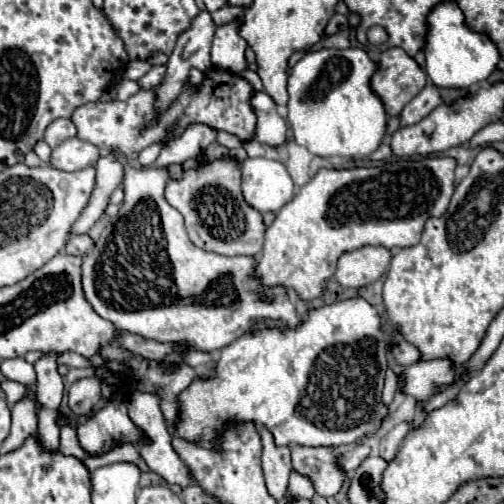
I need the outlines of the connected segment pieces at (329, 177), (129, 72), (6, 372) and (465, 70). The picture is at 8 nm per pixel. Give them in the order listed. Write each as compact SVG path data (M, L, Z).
M423 157L423 159L401 159L399 163L385 163L379 167L363 169L321 169L307 185L299 187L295 197L277 213L275 221L265 231L263 257L257 259L251 275L257 277L265 287L295 289L295 293L309 301L325 293L327 281L335 275L337 261L343 253L367 247L383 245L387 249L403 249L419 243L423 225L429 217L441 217L453 195L453 171L457 163L451 157Z
M129 61L129 63L127 63L127 69L125 69L125 73L123 73L123 77L133 79L133 81L139 81L149 69L151 69L151 65L149 65L147 61Z
M13 357L13 359L5 359L1 363L1 373L3 377L23 383L23 385L35 385L35 369L31 363L27 363L21 357Z
M439 3L427 17L427 45L425 45L425 73L433 81L435 87L453 87L453 89L469 89L477 83L487 81L487 77L497 69L499 51L491 43L487 35L471 31L465 21L461 9L451 3Z

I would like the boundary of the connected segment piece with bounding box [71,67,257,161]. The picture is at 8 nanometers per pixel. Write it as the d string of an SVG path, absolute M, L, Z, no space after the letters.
M211 67L205 71L203 83L199 87L187 81L179 97L163 111L155 109L157 87L153 87L153 89L141 89L127 101L115 99L107 103L95 101L91 105L83 105L73 113L71 121L77 127L79 139L89 141L103 151L117 147L125 159L135 161L139 151L143 151L145 147L153 143L167 143L169 133L173 133L173 137L179 137L193 123L203 123L215 131L227 131L231 135L237 135L241 141L251 141L257 127L257 115L251 107L251 97L253 97L253 85L247 79L227 69Z

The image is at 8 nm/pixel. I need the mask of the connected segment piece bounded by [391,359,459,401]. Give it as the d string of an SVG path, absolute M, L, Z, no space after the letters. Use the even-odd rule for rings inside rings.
M447 359L439 361L417 361L409 367L401 367L397 363L391 365L395 373L405 373L405 393L415 397L417 401L425 401L437 385L449 385L459 377L459 371L451 369L451 363Z

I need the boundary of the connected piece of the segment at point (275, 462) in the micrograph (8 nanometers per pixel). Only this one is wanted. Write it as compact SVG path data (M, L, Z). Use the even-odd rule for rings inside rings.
M257 425L257 431L261 435L263 445L263 473L265 483L269 489L269 495L275 499L283 499L289 487L289 475L291 475L291 457L289 447L275 447L271 441L271 433L263 429L263 425Z

